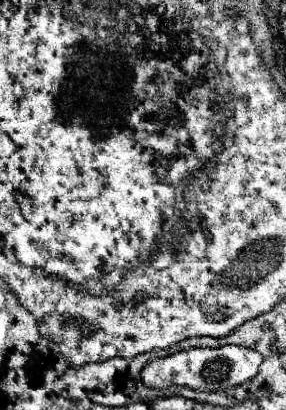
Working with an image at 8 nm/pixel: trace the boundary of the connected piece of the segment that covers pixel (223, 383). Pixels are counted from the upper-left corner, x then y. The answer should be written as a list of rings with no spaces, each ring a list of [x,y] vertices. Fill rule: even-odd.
[[[224,345],[218,349],[208,349],[208,347],[186,349],[170,357],[160,357],[150,361],[142,369],[142,383],[146,387],[156,387],[156,389],[166,389],[170,385],[186,385],[196,391],[226,391],[230,387],[250,381],[258,373],[260,363],[262,363],[262,355],[248,347]]]

